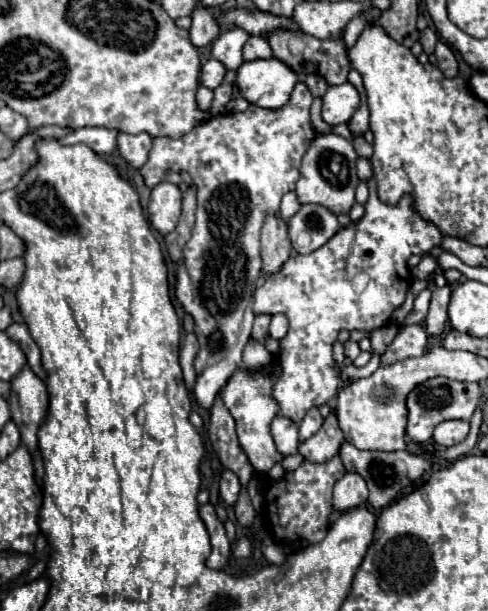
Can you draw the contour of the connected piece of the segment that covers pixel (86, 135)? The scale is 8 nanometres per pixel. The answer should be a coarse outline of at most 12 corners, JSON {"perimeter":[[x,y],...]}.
{"perimeter":[[94,126],[58,138],[60,144],[86,144],[98,156],[116,150],[118,132]]}

